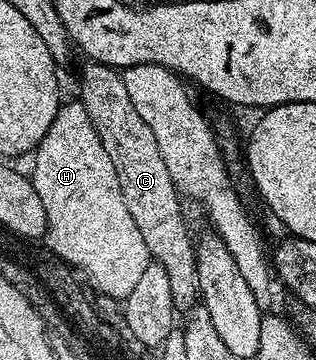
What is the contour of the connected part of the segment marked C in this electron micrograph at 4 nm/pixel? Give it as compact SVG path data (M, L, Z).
M93 60L86 64L79 73L78 100L82 101L85 111L89 111L89 119L93 119L93 127L97 127L101 147L105 147L113 162L117 183L121 183L121 195L125 195L125 207L129 207L129 215L133 215L133 223L137 223L137 231L141 231L141 239L145 239L150 260L165 267L165 275L169 275L169 288L176 310L190 310L199 301L195 241L183 218L184 202L175 189L169 167L165 167L165 159L161 159L161 150L157 148L157 135L153 135L145 119L141 119L133 108L122 72Z

